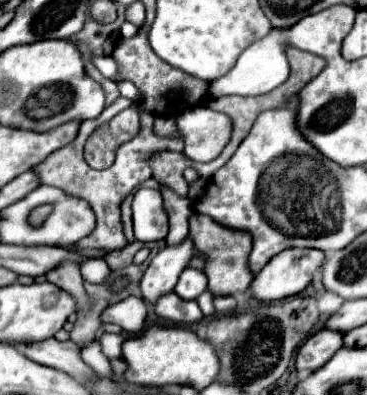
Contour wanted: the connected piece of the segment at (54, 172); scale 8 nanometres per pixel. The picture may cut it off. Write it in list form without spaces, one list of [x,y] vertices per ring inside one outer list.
[[[117,98],[111,106],[107,106],[103,110],[103,114],[95,120],[89,120],[89,122],[83,122],[79,126],[79,134],[77,138],[65,146],[61,152],[57,150],[55,154],[51,154],[47,160],[43,160],[41,164],[33,166],[31,170],[39,176],[41,184],[49,186],[57,186],[61,190],[65,190],[65,194],[69,196],[77,196],[77,198],[83,198],[91,204],[95,216],[97,216],[97,228],[93,230],[93,234],[89,238],[83,238],[77,246],[81,248],[103,248],[107,252],[111,250],[119,250],[127,244],[125,240],[125,234],[123,234],[123,226],[121,226],[121,210],[119,210],[119,204],[123,202],[123,198],[135,188],[139,186],[143,180],[151,178],[151,166],[149,166],[149,160],[153,158],[153,154],[157,152],[163,152],[163,150],[171,150],[171,152],[183,152],[183,140],[177,140],[177,138],[157,138],[153,134],[153,114],[149,112],[139,112],[141,116],[141,132],[125,142],[119,152],[117,152],[117,160],[113,162],[113,166],[109,170],[93,170],[89,168],[89,164],[85,162],[83,158],[83,144],[85,140],[89,138],[89,134],[99,128],[101,124],[105,124],[107,120],[111,120],[113,116],[117,116],[121,110],[125,108],[131,108],[135,102],[127,100],[127,98]]]

